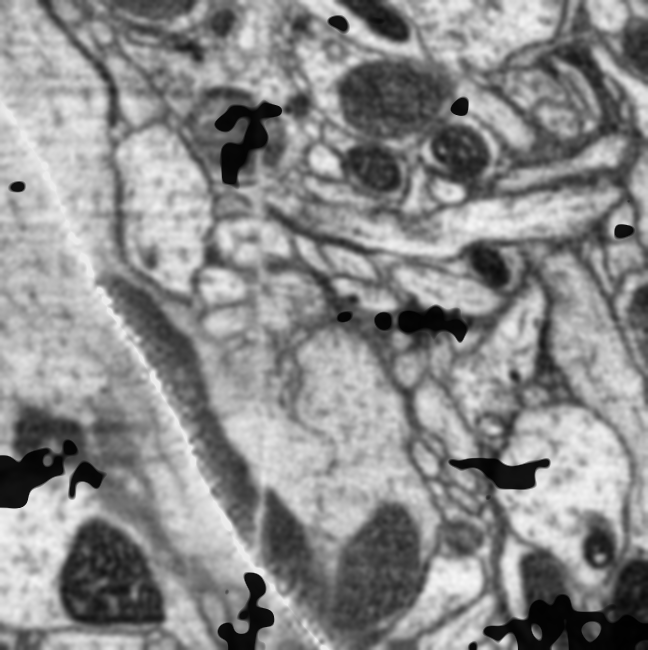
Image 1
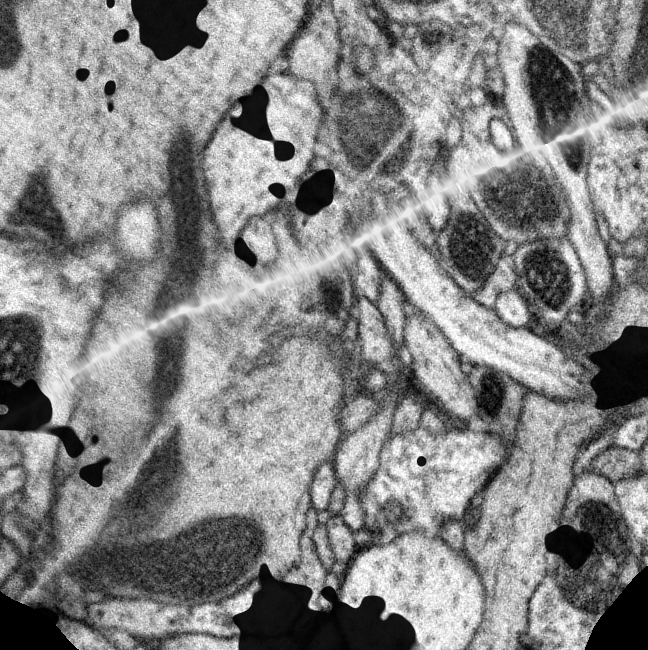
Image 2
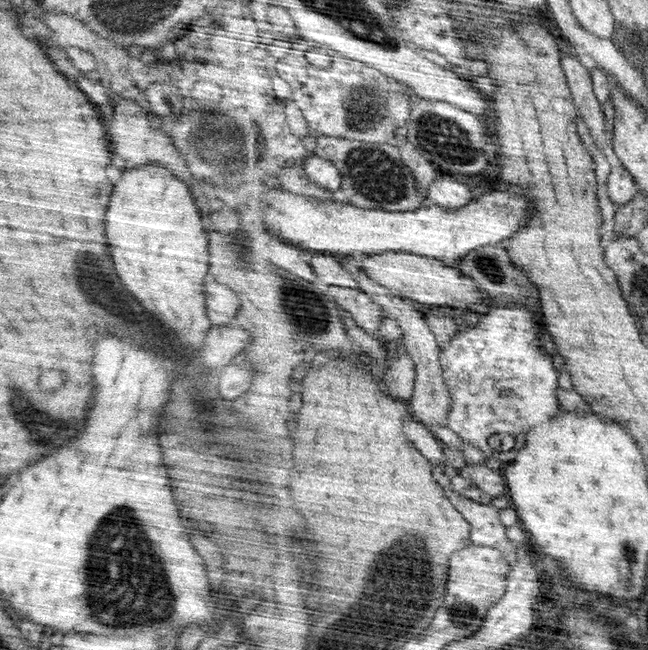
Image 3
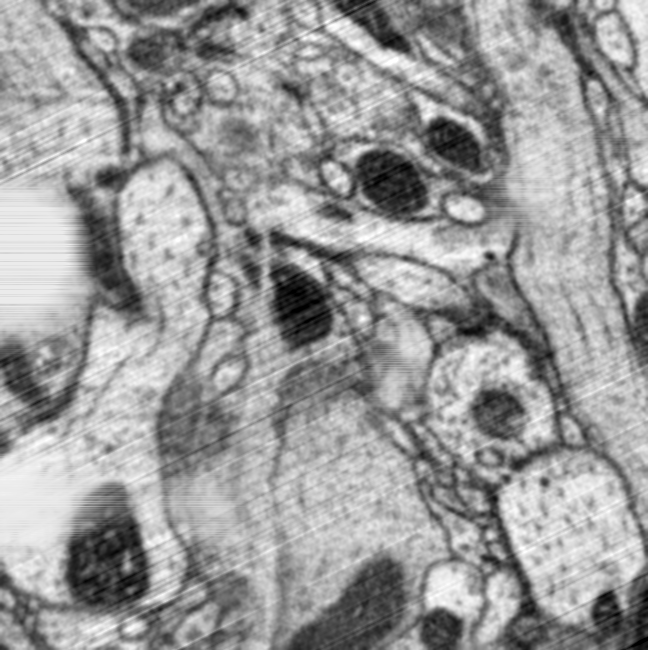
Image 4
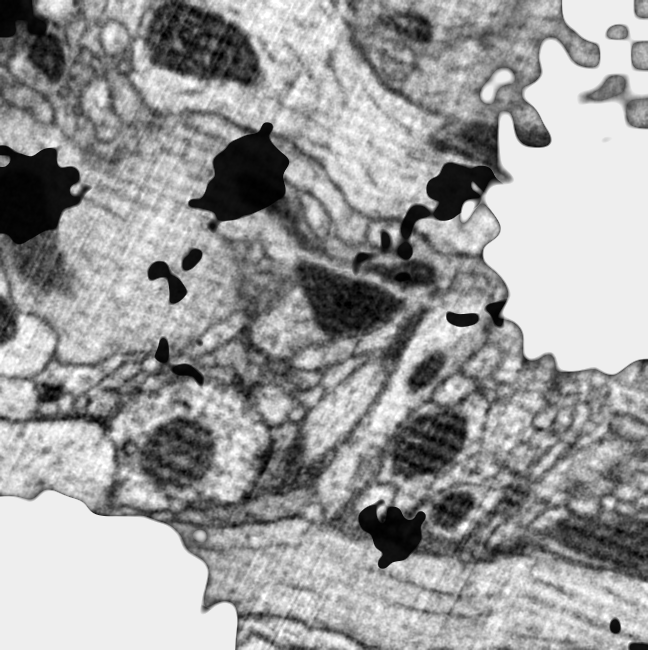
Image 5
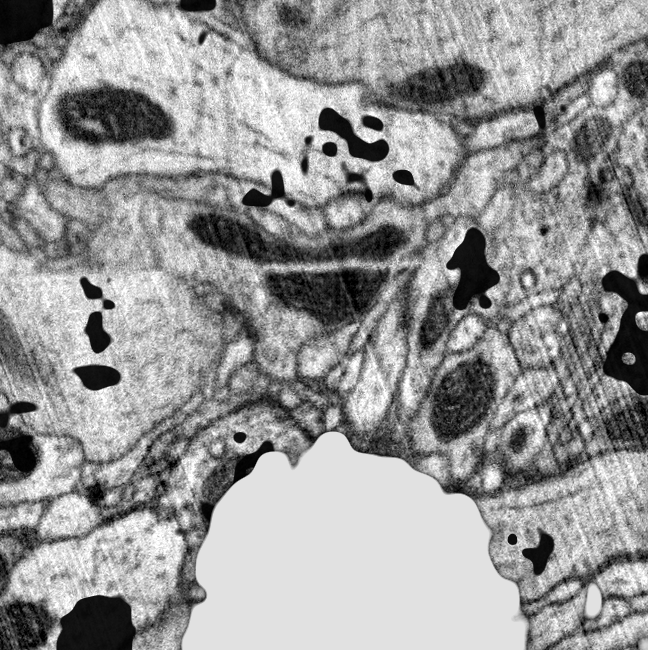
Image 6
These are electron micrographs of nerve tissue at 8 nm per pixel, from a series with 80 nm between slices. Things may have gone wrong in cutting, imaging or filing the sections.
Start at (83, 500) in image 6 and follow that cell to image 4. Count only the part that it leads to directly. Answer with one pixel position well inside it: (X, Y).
(507, 593)

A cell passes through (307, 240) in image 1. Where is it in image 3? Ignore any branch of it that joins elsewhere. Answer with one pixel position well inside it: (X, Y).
(328, 268)

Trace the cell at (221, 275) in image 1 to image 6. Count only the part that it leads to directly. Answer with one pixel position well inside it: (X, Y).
(347, 210)

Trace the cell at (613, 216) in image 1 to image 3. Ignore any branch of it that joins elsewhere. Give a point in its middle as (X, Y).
(623, 189)

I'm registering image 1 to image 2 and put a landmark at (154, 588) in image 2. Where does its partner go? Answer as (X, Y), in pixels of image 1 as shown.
(352, 637)

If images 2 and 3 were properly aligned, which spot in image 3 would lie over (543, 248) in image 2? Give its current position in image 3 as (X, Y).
(425, 125)

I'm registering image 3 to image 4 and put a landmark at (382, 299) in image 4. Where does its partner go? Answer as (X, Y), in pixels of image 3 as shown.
(380, 294)

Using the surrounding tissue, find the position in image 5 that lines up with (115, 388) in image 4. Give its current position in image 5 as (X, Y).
(341, 107)

